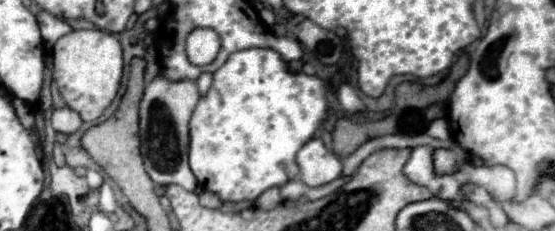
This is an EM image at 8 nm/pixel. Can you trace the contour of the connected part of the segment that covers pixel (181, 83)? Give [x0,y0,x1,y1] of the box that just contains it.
[141,74,199,192]

